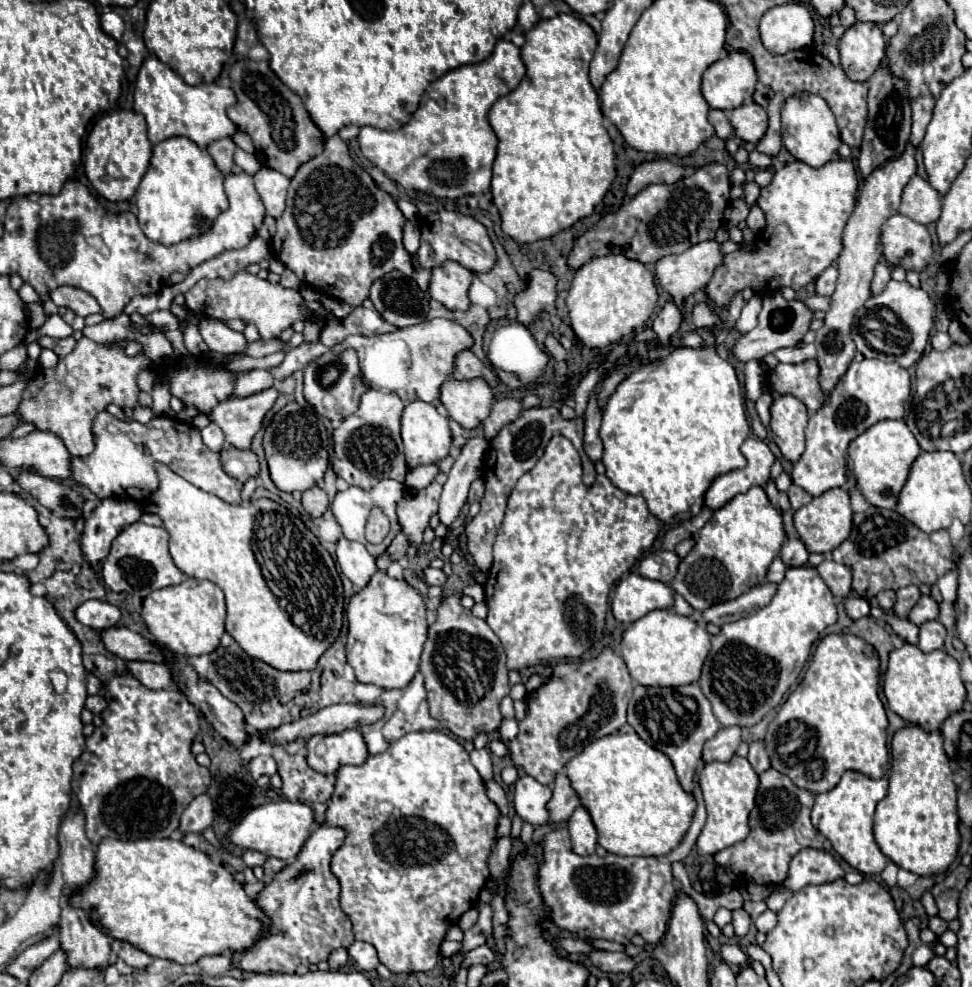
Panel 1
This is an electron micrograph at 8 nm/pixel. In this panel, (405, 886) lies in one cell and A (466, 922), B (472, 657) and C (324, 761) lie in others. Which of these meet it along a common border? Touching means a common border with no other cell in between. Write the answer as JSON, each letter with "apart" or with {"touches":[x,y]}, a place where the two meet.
{"A":{"touches":[463,913]},"B":{"touches":[452,735]},"C":{"touches":[351,764]}}

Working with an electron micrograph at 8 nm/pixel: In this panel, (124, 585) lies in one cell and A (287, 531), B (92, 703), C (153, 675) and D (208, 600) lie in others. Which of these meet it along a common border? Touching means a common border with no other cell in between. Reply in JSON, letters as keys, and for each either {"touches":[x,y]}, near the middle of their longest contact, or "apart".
{"A":{"touches":[170,554]},"B":"apart","C":"apart","D":{"touches":[165,587]}}

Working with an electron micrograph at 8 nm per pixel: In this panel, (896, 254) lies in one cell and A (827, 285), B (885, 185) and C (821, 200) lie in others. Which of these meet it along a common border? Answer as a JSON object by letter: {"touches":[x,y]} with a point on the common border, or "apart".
{"A":"apart","B":{"touches":[880,235]},"C":"apart"}

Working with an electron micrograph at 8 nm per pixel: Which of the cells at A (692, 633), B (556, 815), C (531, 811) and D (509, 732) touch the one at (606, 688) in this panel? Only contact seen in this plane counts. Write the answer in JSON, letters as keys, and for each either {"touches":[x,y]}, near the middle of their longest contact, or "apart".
{"A":{"touches":[626,666]},"B":{"touches":[555,777]},"C":{"touches":[536,779]},"D":{"touches":[516,734]}}

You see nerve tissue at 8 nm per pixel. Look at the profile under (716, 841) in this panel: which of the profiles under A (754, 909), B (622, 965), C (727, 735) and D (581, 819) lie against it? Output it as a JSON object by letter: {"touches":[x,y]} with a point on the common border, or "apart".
{"A":"apart","B":"apart","C":{"touches":[720,761]},"D":"apart"}

